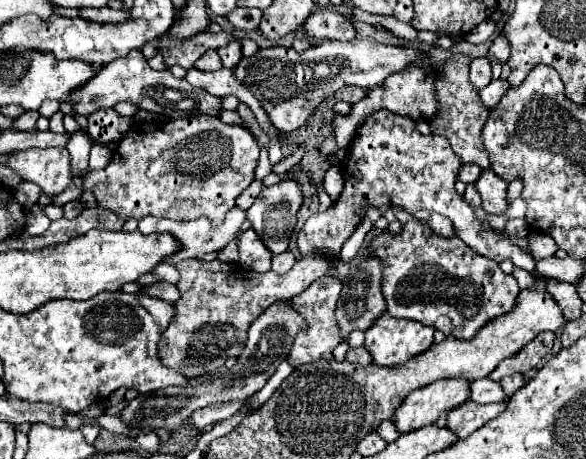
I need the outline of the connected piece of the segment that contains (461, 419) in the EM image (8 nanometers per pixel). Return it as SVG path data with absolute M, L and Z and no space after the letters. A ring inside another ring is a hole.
M466 401L448 413L448 425L446 427L452 429L460 439L466 439L476 429L480 429L484 423L498 417L502 411L504 411L504 403L478 405L474 401Z

